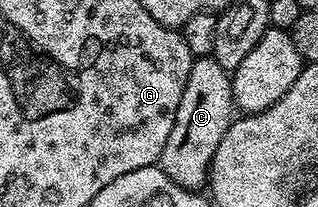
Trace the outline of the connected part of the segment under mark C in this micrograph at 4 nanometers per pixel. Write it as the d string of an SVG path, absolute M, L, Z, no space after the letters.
M211 55L196 58L191 75L187 75L187 87L183 87L183 99L179 99L179 111L175 111L175 123L167 138L167 147L163 147L160 168L177 185L189 190L200 190L209 180L215 151L219 151L219 143L225 132L233 126L234 120L233 78L230 70L219 67Z

